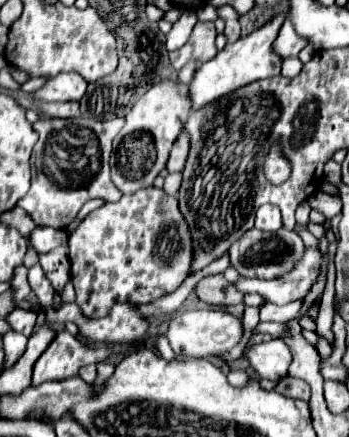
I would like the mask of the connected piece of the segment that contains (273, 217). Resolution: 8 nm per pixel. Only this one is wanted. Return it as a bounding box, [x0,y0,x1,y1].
[255,204,283,232]

